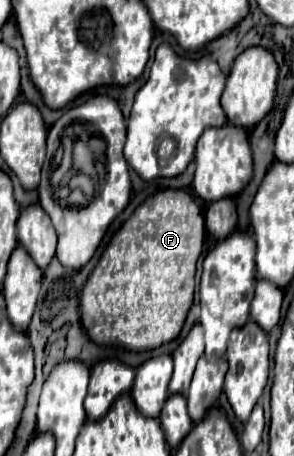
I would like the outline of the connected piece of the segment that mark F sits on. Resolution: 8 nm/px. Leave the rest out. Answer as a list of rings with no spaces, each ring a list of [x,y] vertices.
[[[162,189],[136,207],[130,219],[112,235],[82,289],[82,325],[90,339],[98,345],[124,345],[128,349],[144,351],[178,337],[194,299],[196,261],[202,253],[204,233],[206,229],[200,207],[184,189]]]

